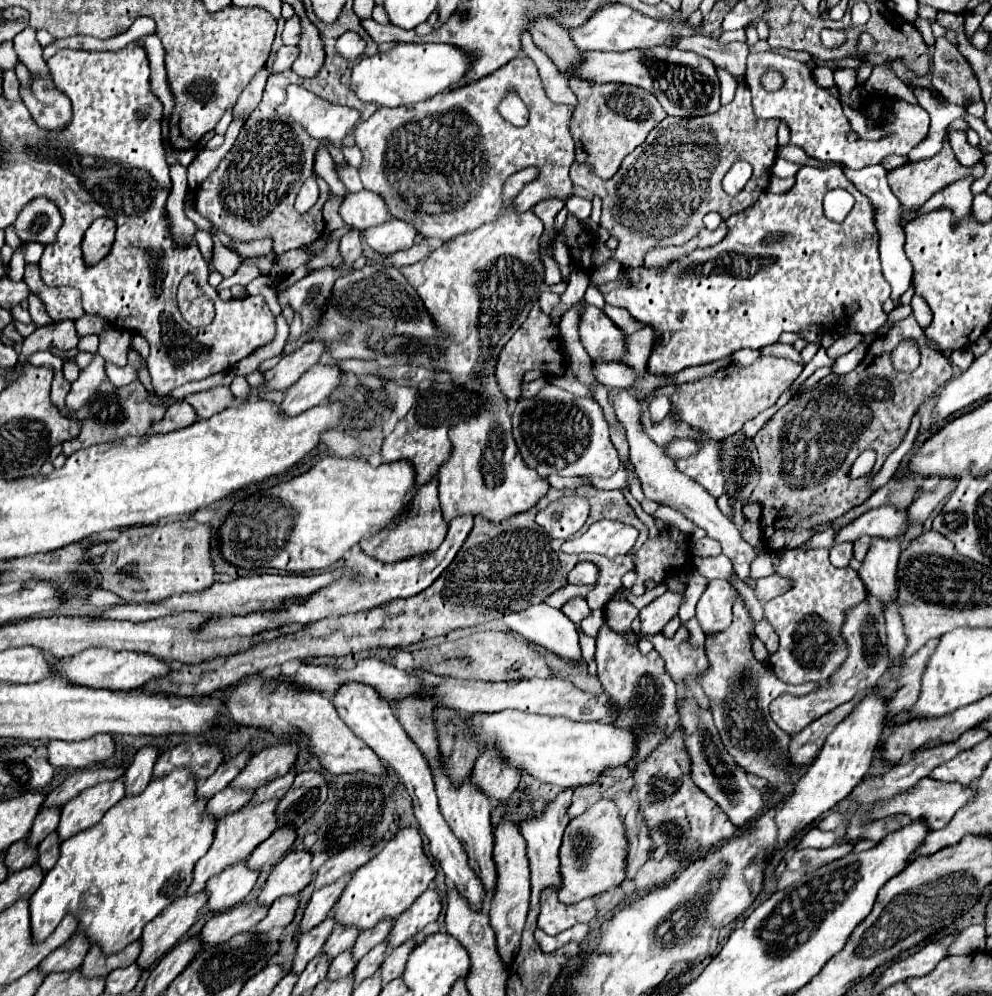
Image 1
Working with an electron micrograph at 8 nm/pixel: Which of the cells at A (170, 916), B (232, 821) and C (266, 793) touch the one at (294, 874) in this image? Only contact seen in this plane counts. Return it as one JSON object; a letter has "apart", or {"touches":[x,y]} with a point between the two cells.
{"A":"apart","B":"apart","C":"apart"}

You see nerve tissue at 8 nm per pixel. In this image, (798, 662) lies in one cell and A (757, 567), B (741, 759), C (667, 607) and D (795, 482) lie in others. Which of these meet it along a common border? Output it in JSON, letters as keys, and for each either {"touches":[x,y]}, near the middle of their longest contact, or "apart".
{"A":{"touches":[773,563]},"B":{"touches":[787,682]},"C":"apart","D":{"touches":[785,550]}}

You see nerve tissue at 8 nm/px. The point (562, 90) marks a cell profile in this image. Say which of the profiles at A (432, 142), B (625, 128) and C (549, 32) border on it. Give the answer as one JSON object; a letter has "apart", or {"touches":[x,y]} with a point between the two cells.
{"A":{"touches":[542,82]},"B":{"touches":[573,93]},"C":{"touches":[545,53]}}

